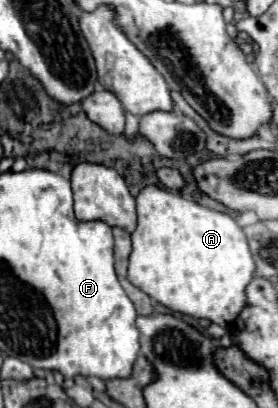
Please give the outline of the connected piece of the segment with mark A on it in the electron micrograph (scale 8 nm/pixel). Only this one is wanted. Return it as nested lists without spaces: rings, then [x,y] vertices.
[[[146,186],[138,194],[136,210],[138,210],[138,228],[132,234],[128,280],[172,312],[204,318],[222,328],[228,328],[232,322],[236,322],[240,312],[248,306],[246,286],[252,282],[256,272],[248,238],[244,230],[236,224],[236,220],[226,212],[204,208],[192,200],[166,192],[164,188],[158,186]]]

